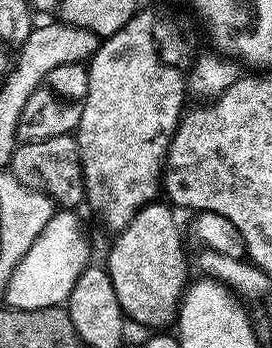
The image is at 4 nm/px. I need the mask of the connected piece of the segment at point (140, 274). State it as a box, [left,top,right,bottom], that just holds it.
[107,204,191,331]

